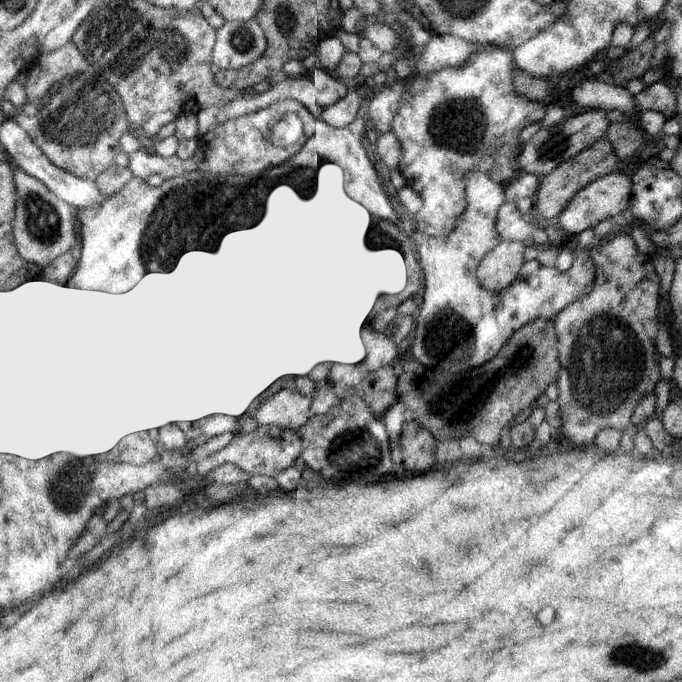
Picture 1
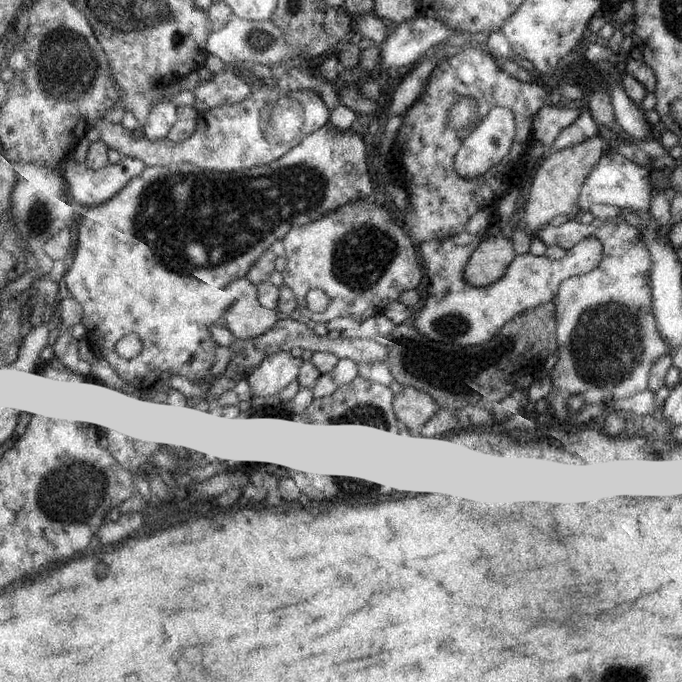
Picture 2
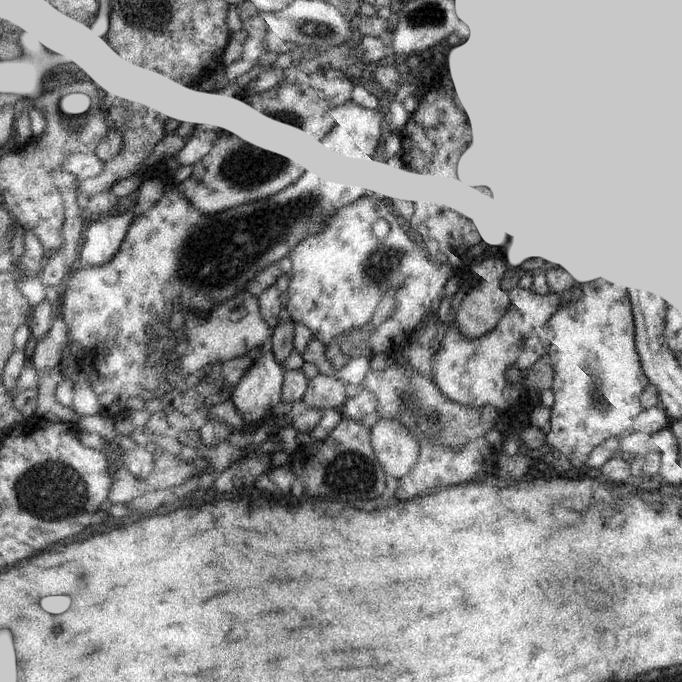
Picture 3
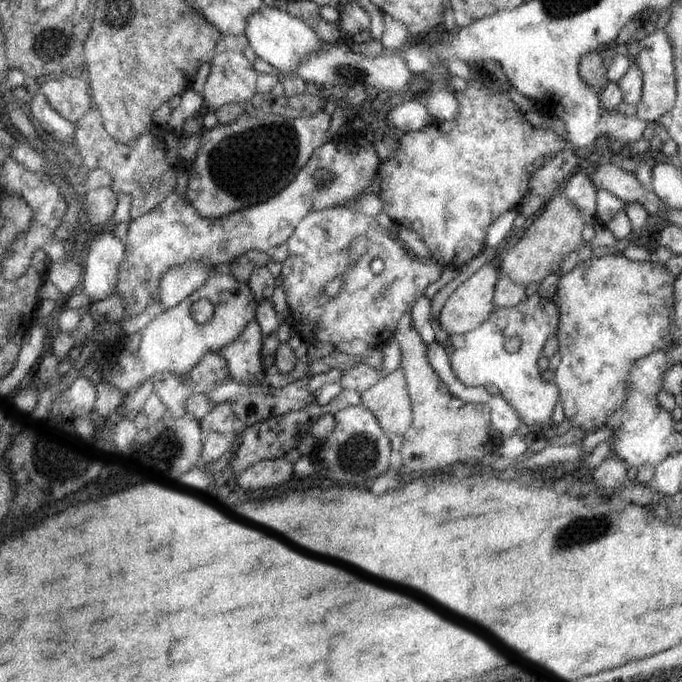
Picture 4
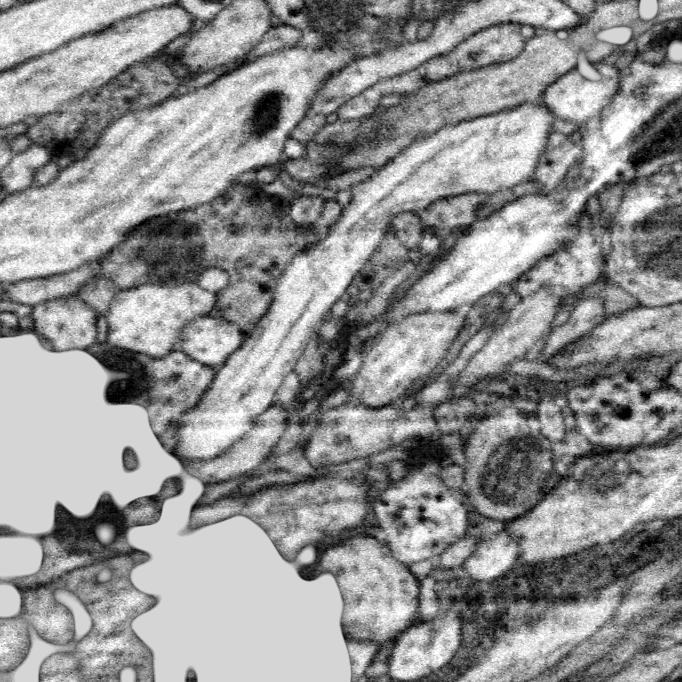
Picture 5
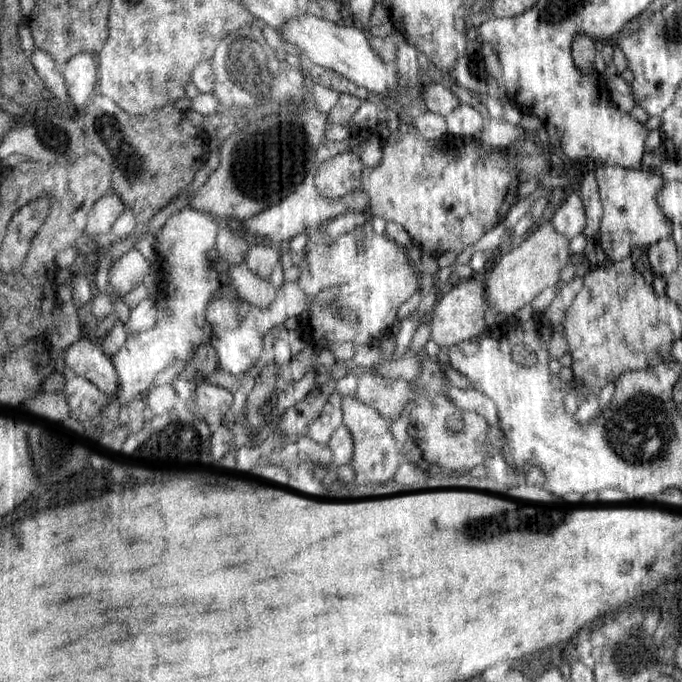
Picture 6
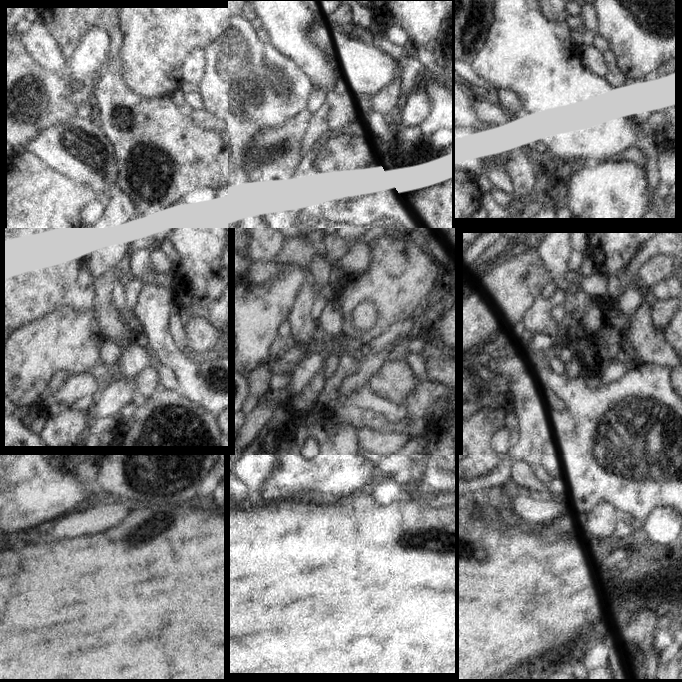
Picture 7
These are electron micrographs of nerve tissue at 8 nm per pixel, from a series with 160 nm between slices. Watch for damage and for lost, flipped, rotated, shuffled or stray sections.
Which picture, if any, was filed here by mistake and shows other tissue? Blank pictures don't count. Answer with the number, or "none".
5

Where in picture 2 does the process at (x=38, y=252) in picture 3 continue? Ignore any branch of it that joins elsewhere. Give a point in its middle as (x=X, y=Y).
(x=3, y=344)

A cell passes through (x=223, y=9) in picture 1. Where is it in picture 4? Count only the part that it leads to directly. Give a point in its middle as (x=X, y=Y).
(x=286, y=42)

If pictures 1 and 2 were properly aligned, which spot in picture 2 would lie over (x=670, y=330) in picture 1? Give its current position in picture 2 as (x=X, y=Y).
(x=677, y=313)

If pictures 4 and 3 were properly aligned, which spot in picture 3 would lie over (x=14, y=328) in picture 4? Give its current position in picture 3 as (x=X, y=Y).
(x=12, y=334)

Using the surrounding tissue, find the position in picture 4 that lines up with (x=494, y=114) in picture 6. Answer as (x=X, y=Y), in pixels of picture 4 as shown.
(x=493, y=107)

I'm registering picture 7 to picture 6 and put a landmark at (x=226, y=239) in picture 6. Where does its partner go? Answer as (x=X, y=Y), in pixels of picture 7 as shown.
(x=249, y=249)

